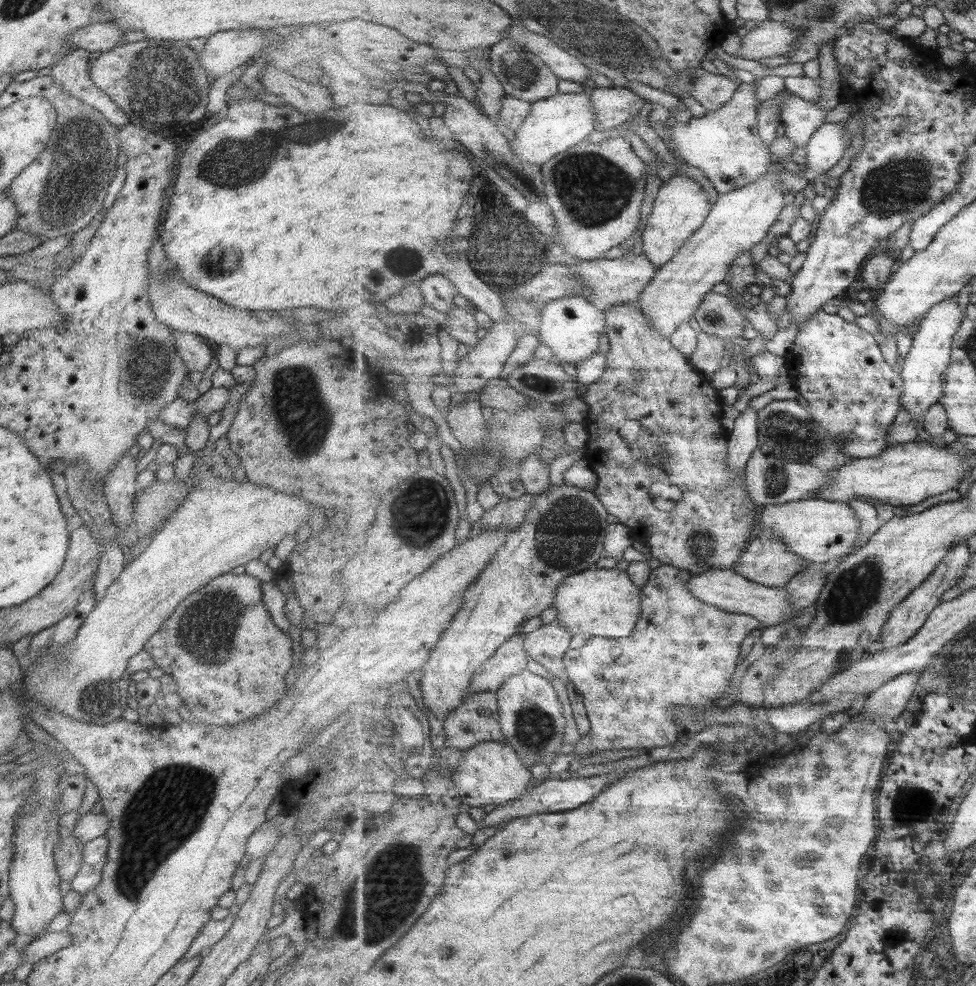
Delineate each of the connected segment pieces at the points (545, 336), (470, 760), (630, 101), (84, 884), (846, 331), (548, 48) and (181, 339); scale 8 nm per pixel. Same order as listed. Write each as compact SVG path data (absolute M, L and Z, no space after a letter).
M584 295L549 302L543 309L543 325L539 332L544 345L552 348L556 362L578 364L600 352L600 340L607 333L607 311Z
M482 742L472 749L468 749L455 774L455 782L463 802L471 806L495 804L507 805L517 798L521 798L532 781L535 780L532 770L521 759L519 752L507 743Z
M623 87L598 88L592 100L598 116L598 131L612 130L626 124L651 103L634 90Z
M105 835L85 844L82 866L77 876L70 881L71 890L84 895L102 880L108 846L109 841Z
M820 311L799 329L795 343L789 353L788 378L799 388L810 405L816 420L828 429L842 444L843 449L853 458L880 456L891 444L891 431L896 419L903 411L903 396L907 382L903 374L884 360L878 335L860 328L857 323L848 322L842 316Z
M517 23L510 32L507 32L506 39L514 39L540 55L560 79L579 84L586 84L590 80L589 66L585 65L581 58L562 48L550 37L528 30L524 24Z
M171 329L178 355L189 372L203 372L215 357L214 345L205 343L203 337L194 333Z

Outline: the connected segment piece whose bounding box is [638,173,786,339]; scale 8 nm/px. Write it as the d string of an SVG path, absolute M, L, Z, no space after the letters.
M768 173L747 187L721 195L704 227L691 236L679 254L659 270L659 275L650 283L643 298L638 300L651 325L672 339L680 326L688 324L714 286L729 280L738 257L770 236L784 212L784 198L786 194L778 173Z

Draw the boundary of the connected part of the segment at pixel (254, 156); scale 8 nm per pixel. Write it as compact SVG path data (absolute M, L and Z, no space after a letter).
M263 99L250 100L250 102L238 100L238 102L230 102L224 113L215 118L212 127L200 132L196 137L193 136L190 142L183 142L159 235L176 271L180 273L184 282L192 285L192 288L211 294L234 308L251 311L288 311L290 308L300 308L300 306L324 308L324 310L350 308L348 304L352 304L352 298L368 298L370 302L380 300L385 305L385 302L407 286L420 284L430 275L442 273L451 278L459 288L459 292L476 304L479 310L487 313L493 323L502 324L511 315L505 305L504 294L492 290L478 276L476 270L470 266L468 252L446 254L448 240L454 236L454 228L458 224L460 208L464 206L466 196L474 186L474 168L472 168L473 164L470 164L468 154L460 150L448 150L436 138L430 138L424 132L424 128L414 120L414 116L410 116L408 112L402 112L392 106L366 106L366 104L369 103L342 102L324 114L312 114L312 112L304 114L294 110L292 106L273 105L264 102Z

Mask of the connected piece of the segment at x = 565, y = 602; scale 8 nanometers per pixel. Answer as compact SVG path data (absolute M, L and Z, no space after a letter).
M595 567L572 576L558 589L558 621L574 634L585 632L594 637L628 638L633 636L643 614L642 594L643 588L634 584L628 571Z

